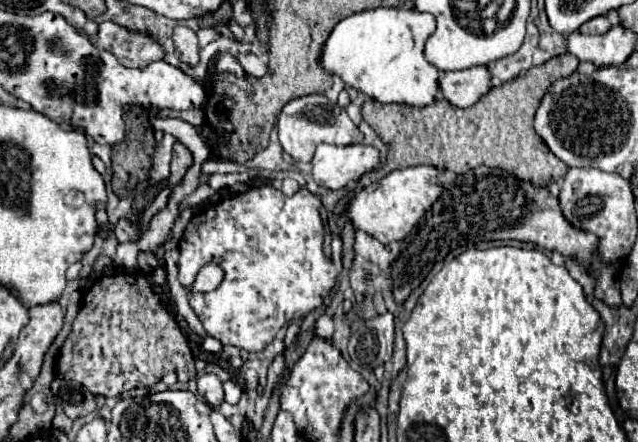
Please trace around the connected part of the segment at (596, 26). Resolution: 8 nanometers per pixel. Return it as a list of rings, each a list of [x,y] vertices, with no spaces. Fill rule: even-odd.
[[[593,17],[593,19],[589,19],[587,23],[583,23],[581,27],[579,27],[579,31],[581,33],[589,33],[589,35],[601,35],[601,33],[607,33],[609,31],[609,27],[611,27],[611,23],[607,21],[607,17]]]

